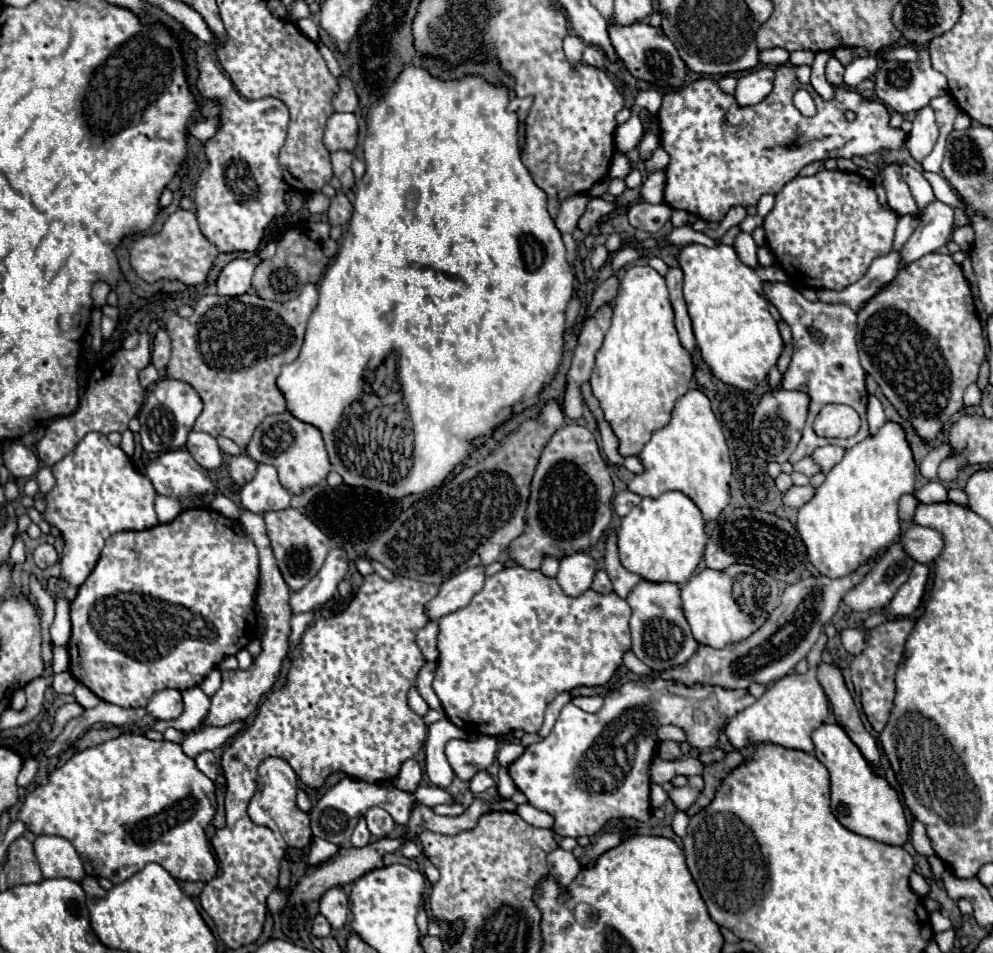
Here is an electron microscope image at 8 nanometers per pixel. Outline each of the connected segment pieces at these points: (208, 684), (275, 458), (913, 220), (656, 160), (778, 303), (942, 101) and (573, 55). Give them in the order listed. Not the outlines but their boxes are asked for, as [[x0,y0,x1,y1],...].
[[199,669,221,697],[247,411,331,493],[893,215,919,251],[645,145,669,173],[763,281,869,463],[931,95,959,143],[563,37,585,65]]

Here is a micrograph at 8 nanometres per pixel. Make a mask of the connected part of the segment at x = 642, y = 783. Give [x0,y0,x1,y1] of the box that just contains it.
[509,679,753,837]

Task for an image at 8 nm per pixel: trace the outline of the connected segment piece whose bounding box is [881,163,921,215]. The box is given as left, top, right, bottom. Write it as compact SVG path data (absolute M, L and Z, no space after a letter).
M887 163L881 169L881 185L887 193L887 201L891 205L893 211L897 211L899 215L909 215L909 213L919 213L921 209L917 207L917 203L911 197L911 191L907 187L907 183L901 177L901 165L897 163Z

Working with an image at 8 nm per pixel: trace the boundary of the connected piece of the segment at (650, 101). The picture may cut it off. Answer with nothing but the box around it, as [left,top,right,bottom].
[633,89,661,115]

